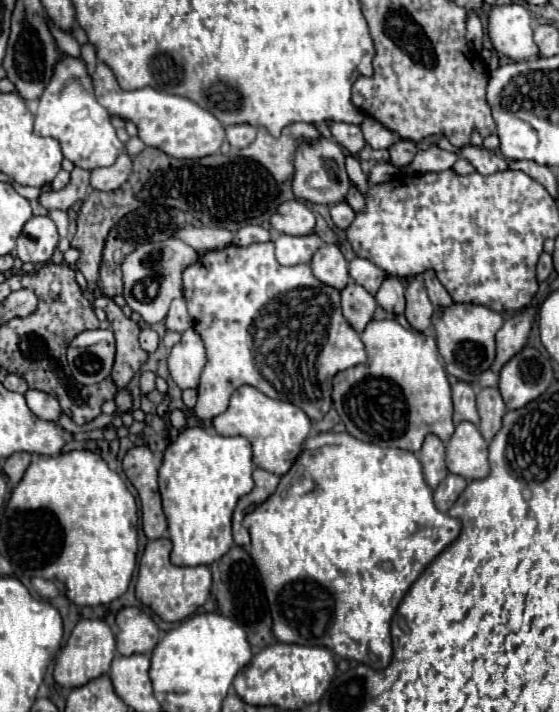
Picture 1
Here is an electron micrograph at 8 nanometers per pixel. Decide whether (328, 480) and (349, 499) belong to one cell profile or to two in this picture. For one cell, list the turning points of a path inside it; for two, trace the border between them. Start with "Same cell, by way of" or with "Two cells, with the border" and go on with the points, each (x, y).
Same cell, by way of (341, 487)

